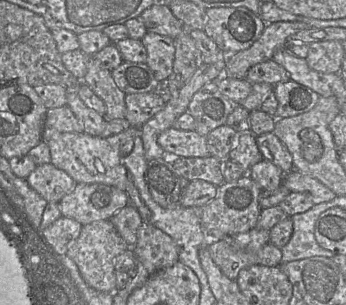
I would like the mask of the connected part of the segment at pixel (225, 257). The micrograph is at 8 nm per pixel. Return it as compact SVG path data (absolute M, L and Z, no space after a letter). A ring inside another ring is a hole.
M257 227L232 239L210 240L209 251L215 264L232 280L241 269L259 264L258 251L270 242L270 231Z

